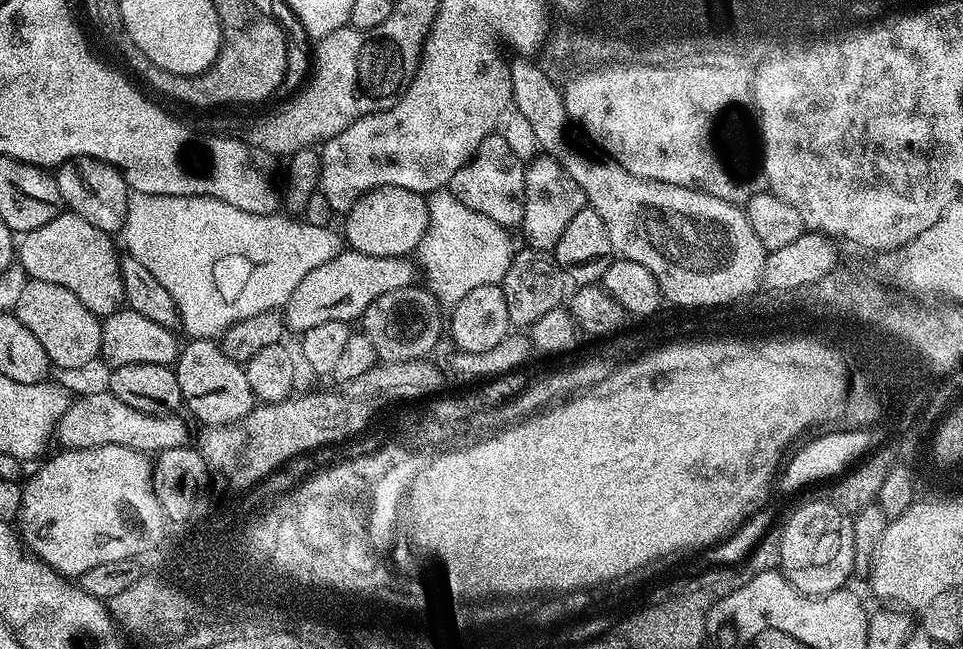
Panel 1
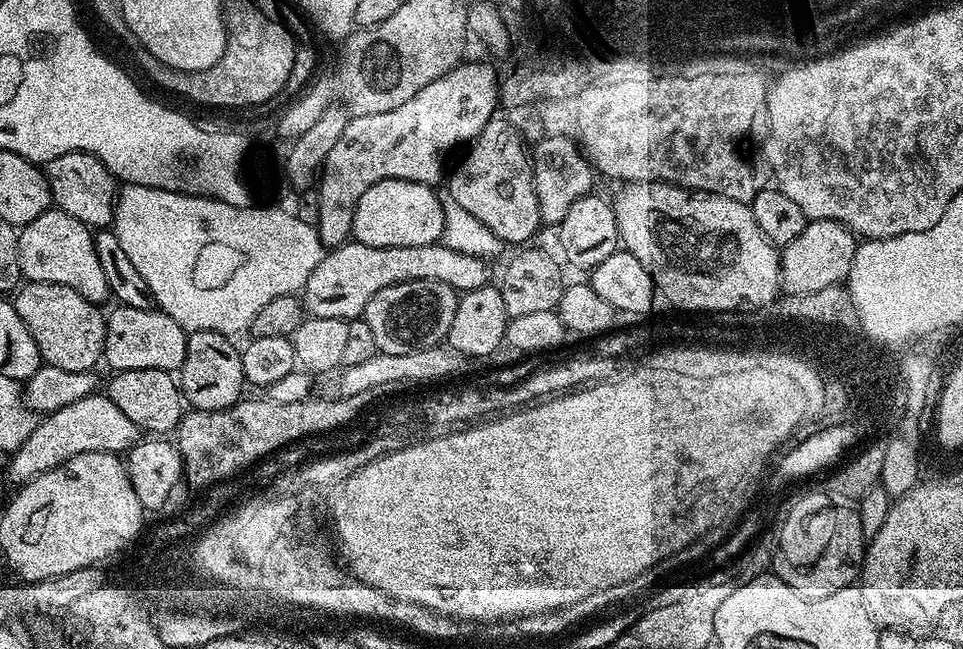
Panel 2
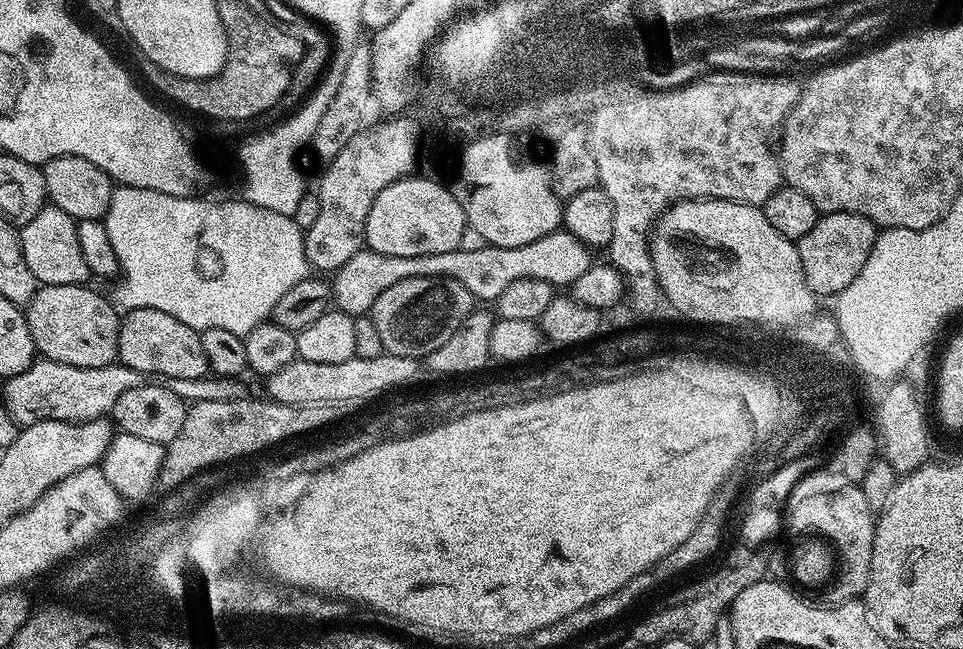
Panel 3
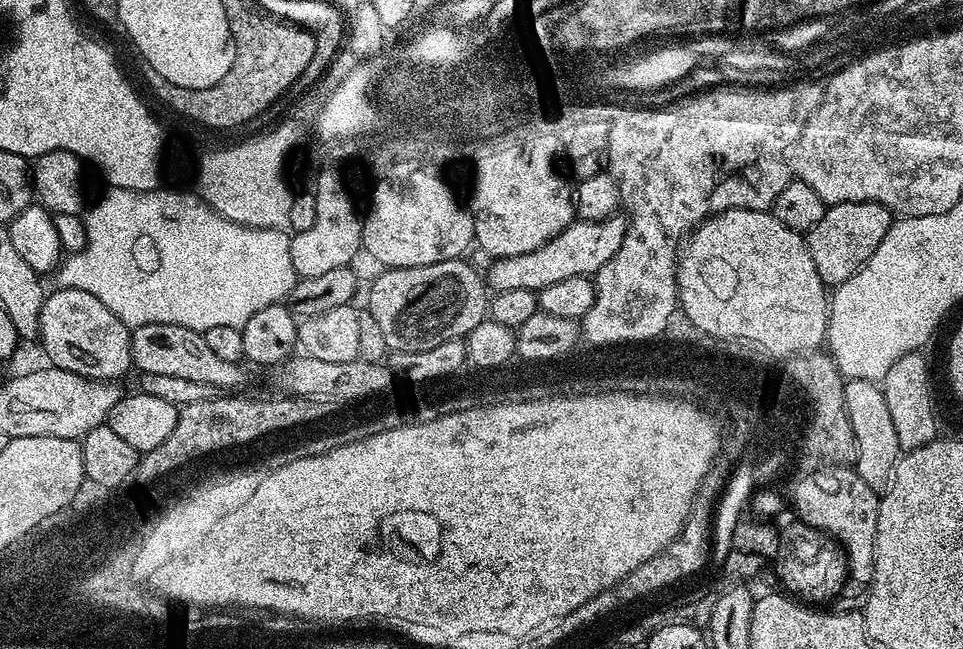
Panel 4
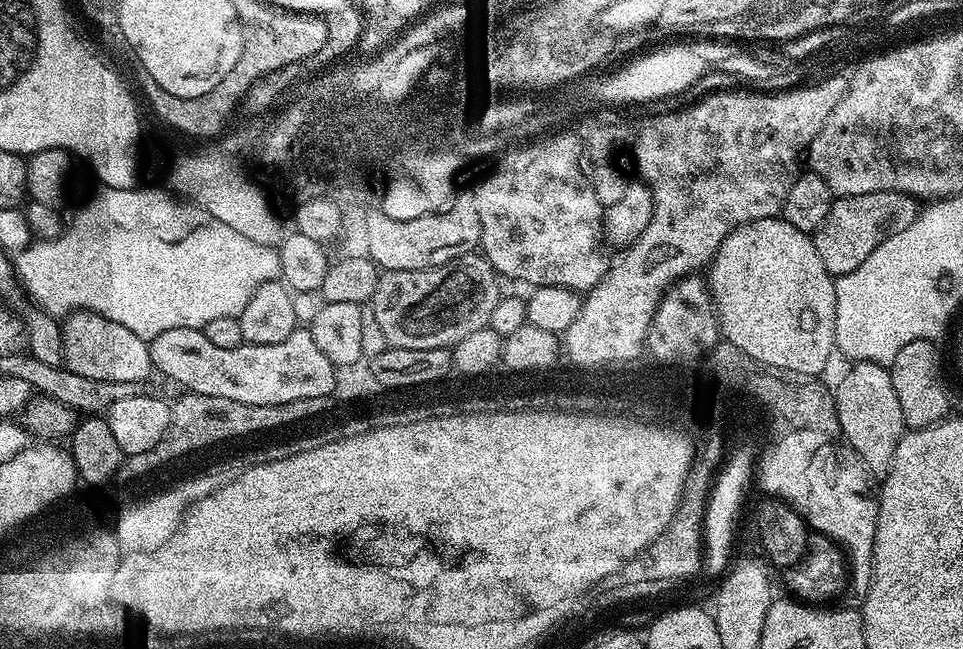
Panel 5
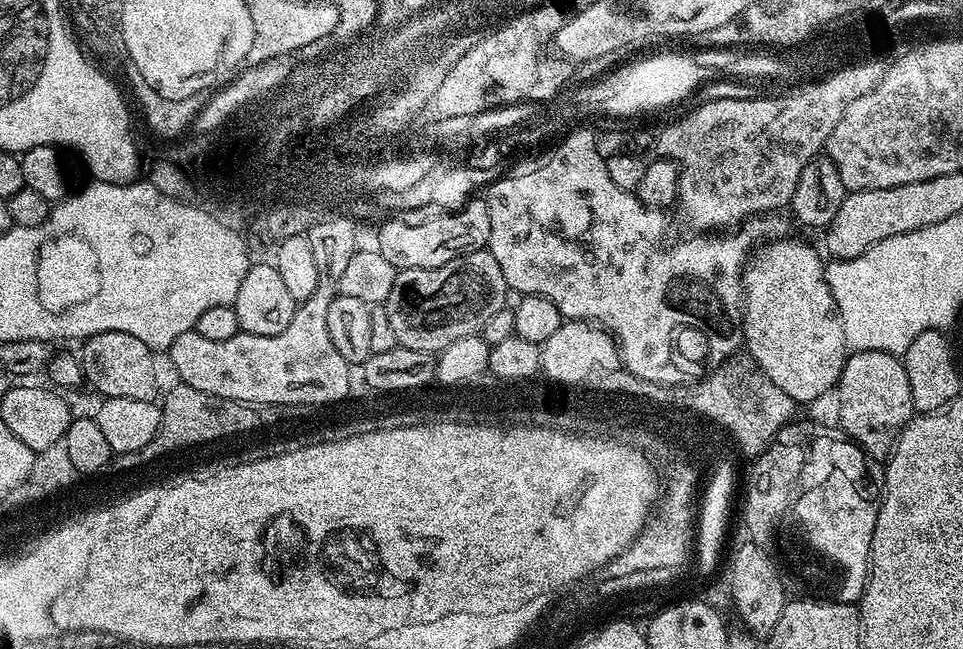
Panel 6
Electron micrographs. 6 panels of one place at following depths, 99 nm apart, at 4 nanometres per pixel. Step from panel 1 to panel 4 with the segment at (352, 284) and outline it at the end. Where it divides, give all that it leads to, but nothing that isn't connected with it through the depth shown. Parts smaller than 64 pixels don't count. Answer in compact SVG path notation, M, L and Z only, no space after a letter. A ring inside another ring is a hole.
M624 214L605 220L573 219L566 230L558 233L538 250L530 250L530 254L493 259L488 272L486 268L486 283L493 293L502 290L530 290L539 294L546 286L554 286L554 282L563 282L566 278L595 277L596 271L606 266L606 262L610 262L614 254L618 254L618 246L622 246L627 229L628 218Z

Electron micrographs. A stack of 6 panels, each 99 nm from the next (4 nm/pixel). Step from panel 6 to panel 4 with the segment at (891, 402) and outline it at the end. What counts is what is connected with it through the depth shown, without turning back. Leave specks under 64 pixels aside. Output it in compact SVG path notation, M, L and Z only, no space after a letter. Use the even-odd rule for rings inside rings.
M848 380L845 386L845 406L854 428L854 438L857 439L857 460L854 465L856 473L862 482L866 482L866 486L878 494L883 493L890 482L894 466L902 455L884 389L875 380Z

